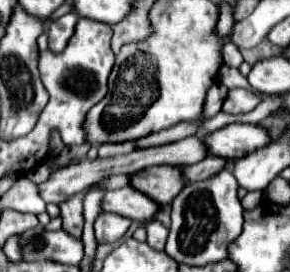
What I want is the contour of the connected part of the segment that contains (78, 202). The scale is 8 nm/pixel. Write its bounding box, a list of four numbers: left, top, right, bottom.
[58,187,92,237]

